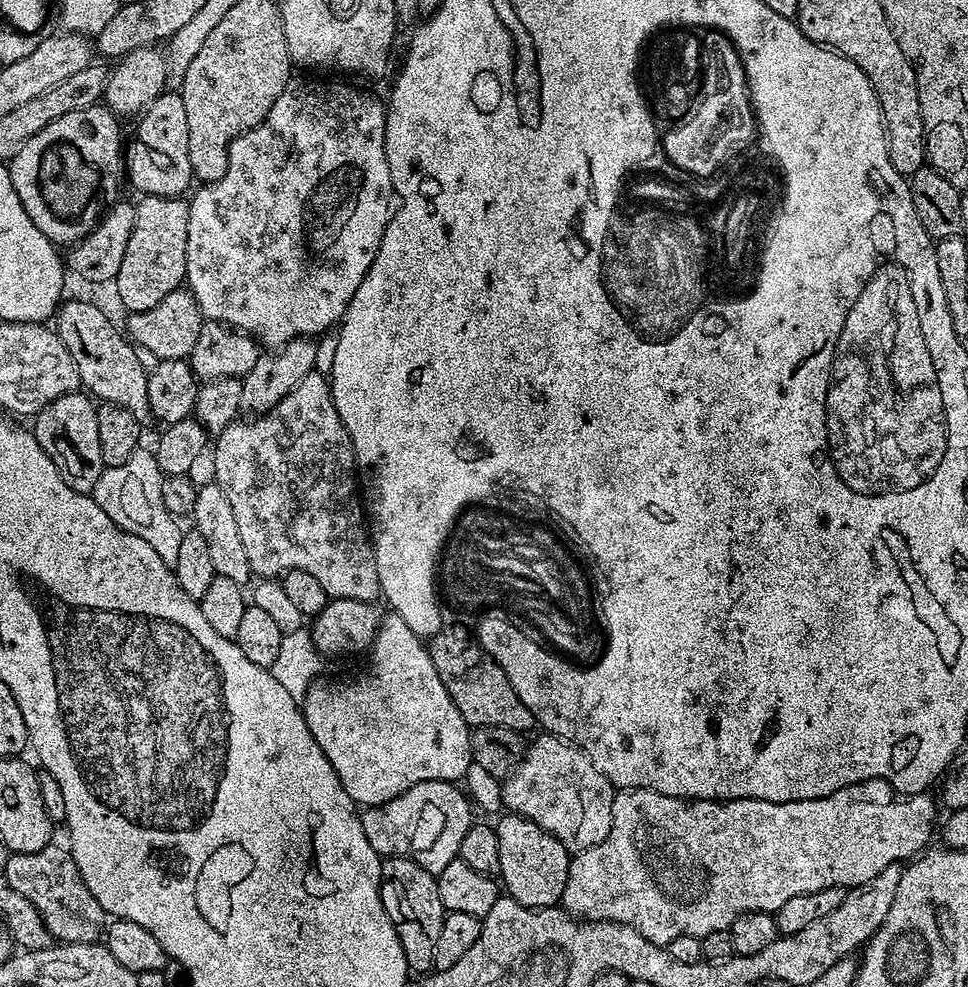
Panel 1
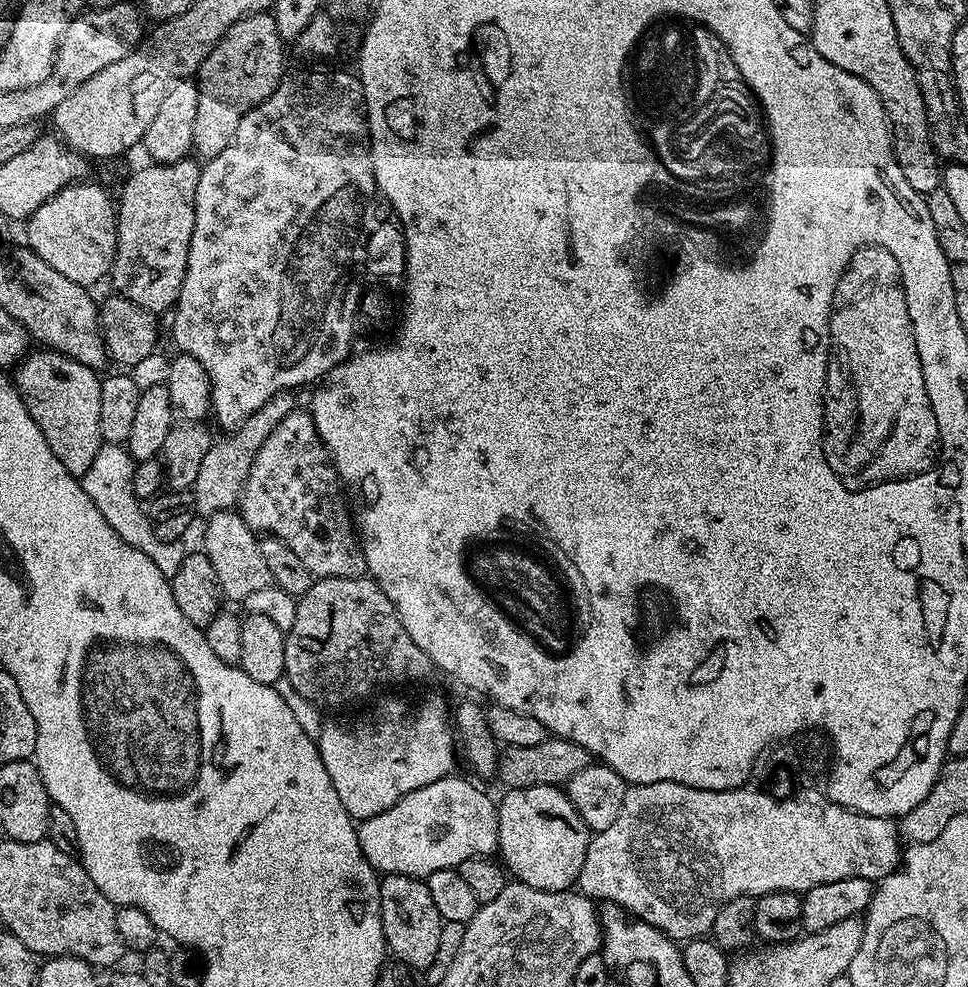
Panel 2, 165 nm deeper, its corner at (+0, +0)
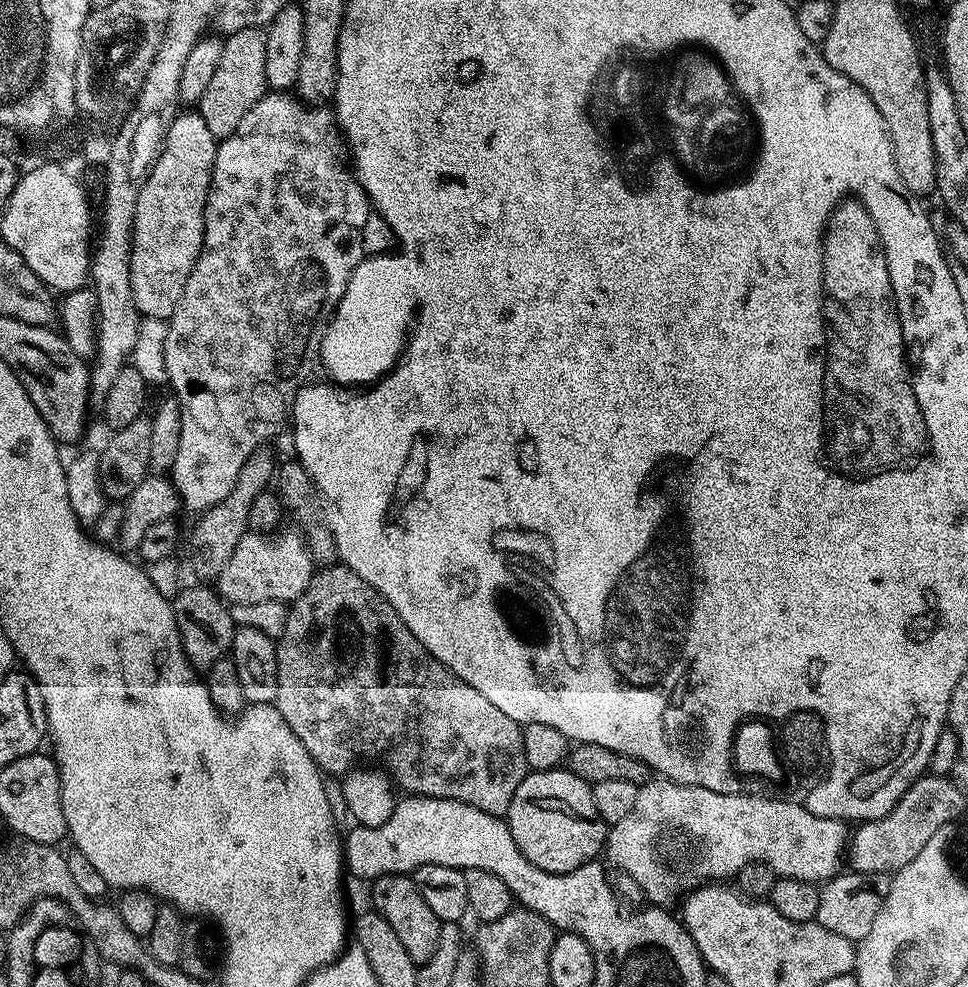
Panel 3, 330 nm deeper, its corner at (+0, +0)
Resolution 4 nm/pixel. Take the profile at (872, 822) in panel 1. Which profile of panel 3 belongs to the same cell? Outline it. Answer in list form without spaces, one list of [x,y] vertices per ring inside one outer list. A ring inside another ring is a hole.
[[[653,778],[646,784],[639,785],[636,789],[636,797],[634,798],[634,806],[630,809],[630,814],[626,814],[626,818],[622,818],[622,822],[611,825],[608,829],[608,838],[606,841],[606,857],[607,863],[613,864],[616,868],[621,868],[646,895],[649,896],[651,903],[656,906],[672,906],[672,904],[681,899],[685,894],[693,892],[696,888],[703,888],[705,884],[713,882],[724,882],[735,877],[738,870],[742,870],[742,866],[746,866],[750,862],[762,862],[766,866],[770,866],[776,871],[777,877],[798,878],[799,880],[810,880],[813,882],[827,882],[841,871],[842,861],[846,856],[846,845],[850,839],[850,832],[843,820],[831,820],[830,818],[822,818],[815,816],[810,810],[804,808],[803,803],[797,802],[792,798],[777,798],[775,795],[767,794],[741,794],[715,792],[714,790],[706,790],[702,786],[686,786],[679,784],[673,780],[663,778]]]

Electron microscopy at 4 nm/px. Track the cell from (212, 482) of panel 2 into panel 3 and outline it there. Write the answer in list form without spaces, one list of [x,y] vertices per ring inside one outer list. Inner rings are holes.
[[[271,447],[260,448],[246,460],[238,474],[238,482],[234,482],[234,490],[222,498],[212,508],[199,517],[196,529],[192,532],[192,552],[196,557],[192,560],[192,568],[196,571],[195,579],[200,582],[219,581],[222,570],[226,570],[226,562],[230,562],[230,554],[234,554],[234,546],[249,531],[250,505],[258,494],[262,494],[273,483],[278,471],[278,460],[272,457]]]

